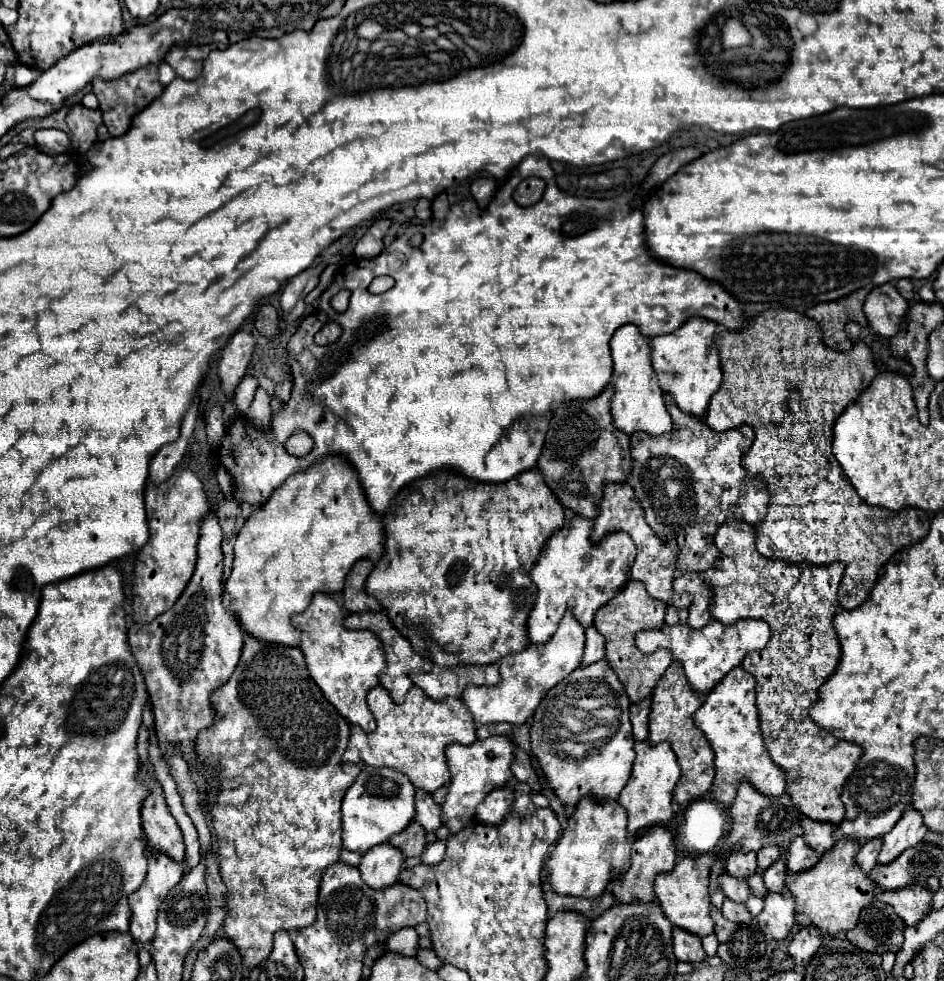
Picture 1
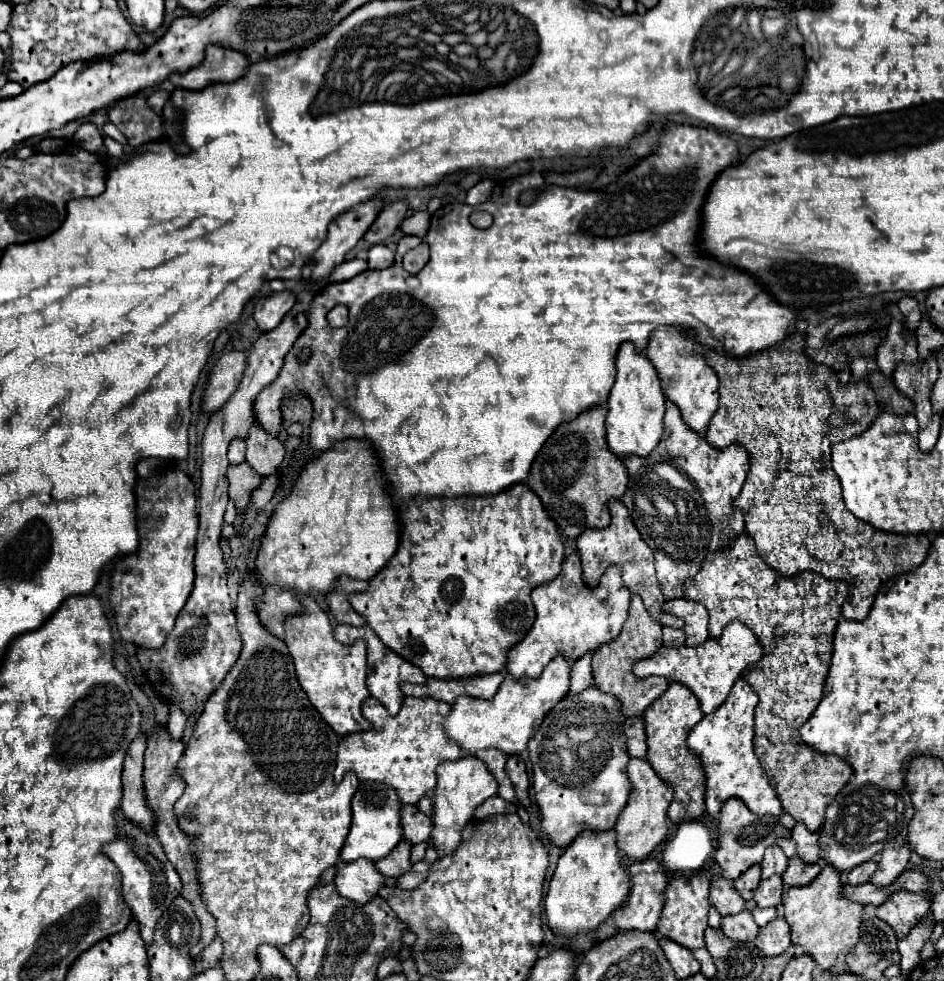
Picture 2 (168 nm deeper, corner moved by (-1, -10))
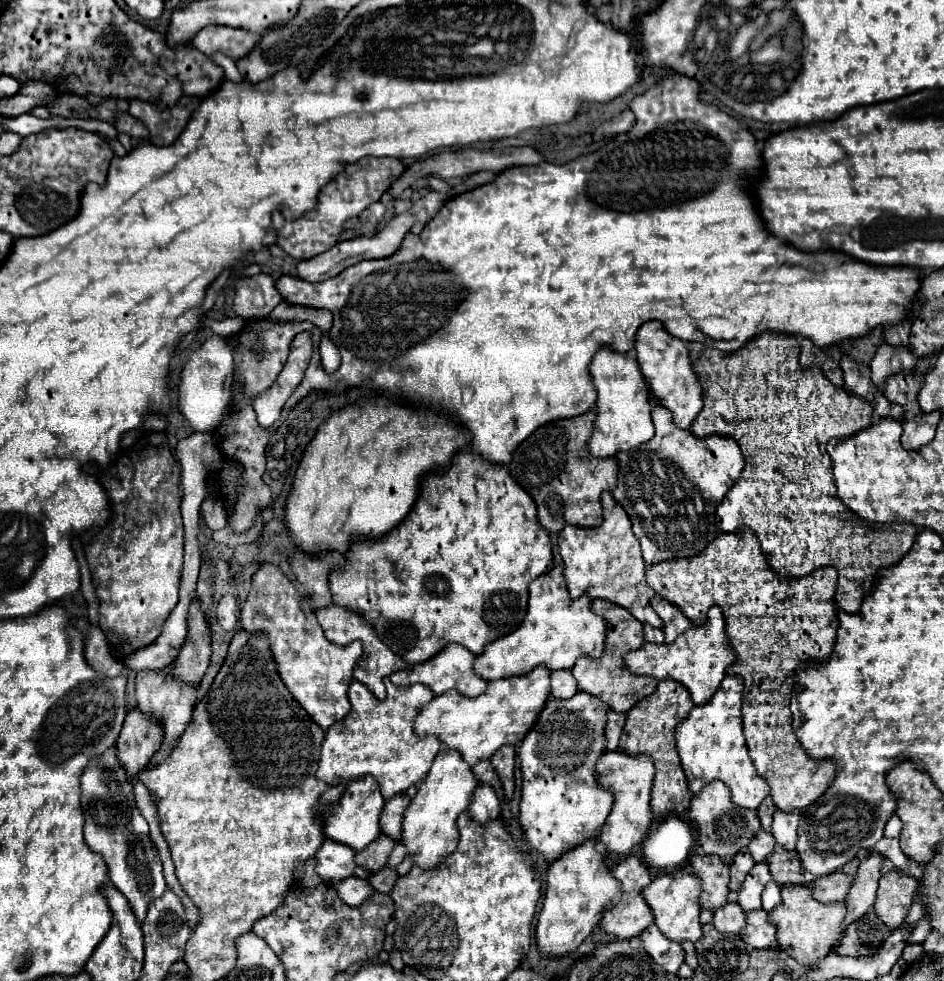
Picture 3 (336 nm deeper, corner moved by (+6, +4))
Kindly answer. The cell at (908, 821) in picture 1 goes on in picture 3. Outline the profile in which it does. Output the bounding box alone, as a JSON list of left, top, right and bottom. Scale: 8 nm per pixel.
[844,852,884,928]

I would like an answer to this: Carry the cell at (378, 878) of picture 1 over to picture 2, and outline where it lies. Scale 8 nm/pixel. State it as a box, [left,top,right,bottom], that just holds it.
[333,858,383,904]

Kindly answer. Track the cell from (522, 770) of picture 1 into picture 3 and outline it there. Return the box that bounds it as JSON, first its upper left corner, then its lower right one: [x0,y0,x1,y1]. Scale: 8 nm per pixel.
[490,746,516,800]

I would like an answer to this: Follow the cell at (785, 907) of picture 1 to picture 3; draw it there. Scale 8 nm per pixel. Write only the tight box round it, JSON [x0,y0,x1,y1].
[742,910,776,948]

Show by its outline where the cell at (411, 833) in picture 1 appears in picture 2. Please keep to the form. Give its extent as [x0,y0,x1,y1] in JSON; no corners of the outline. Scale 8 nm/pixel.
[375,840,411,878]

